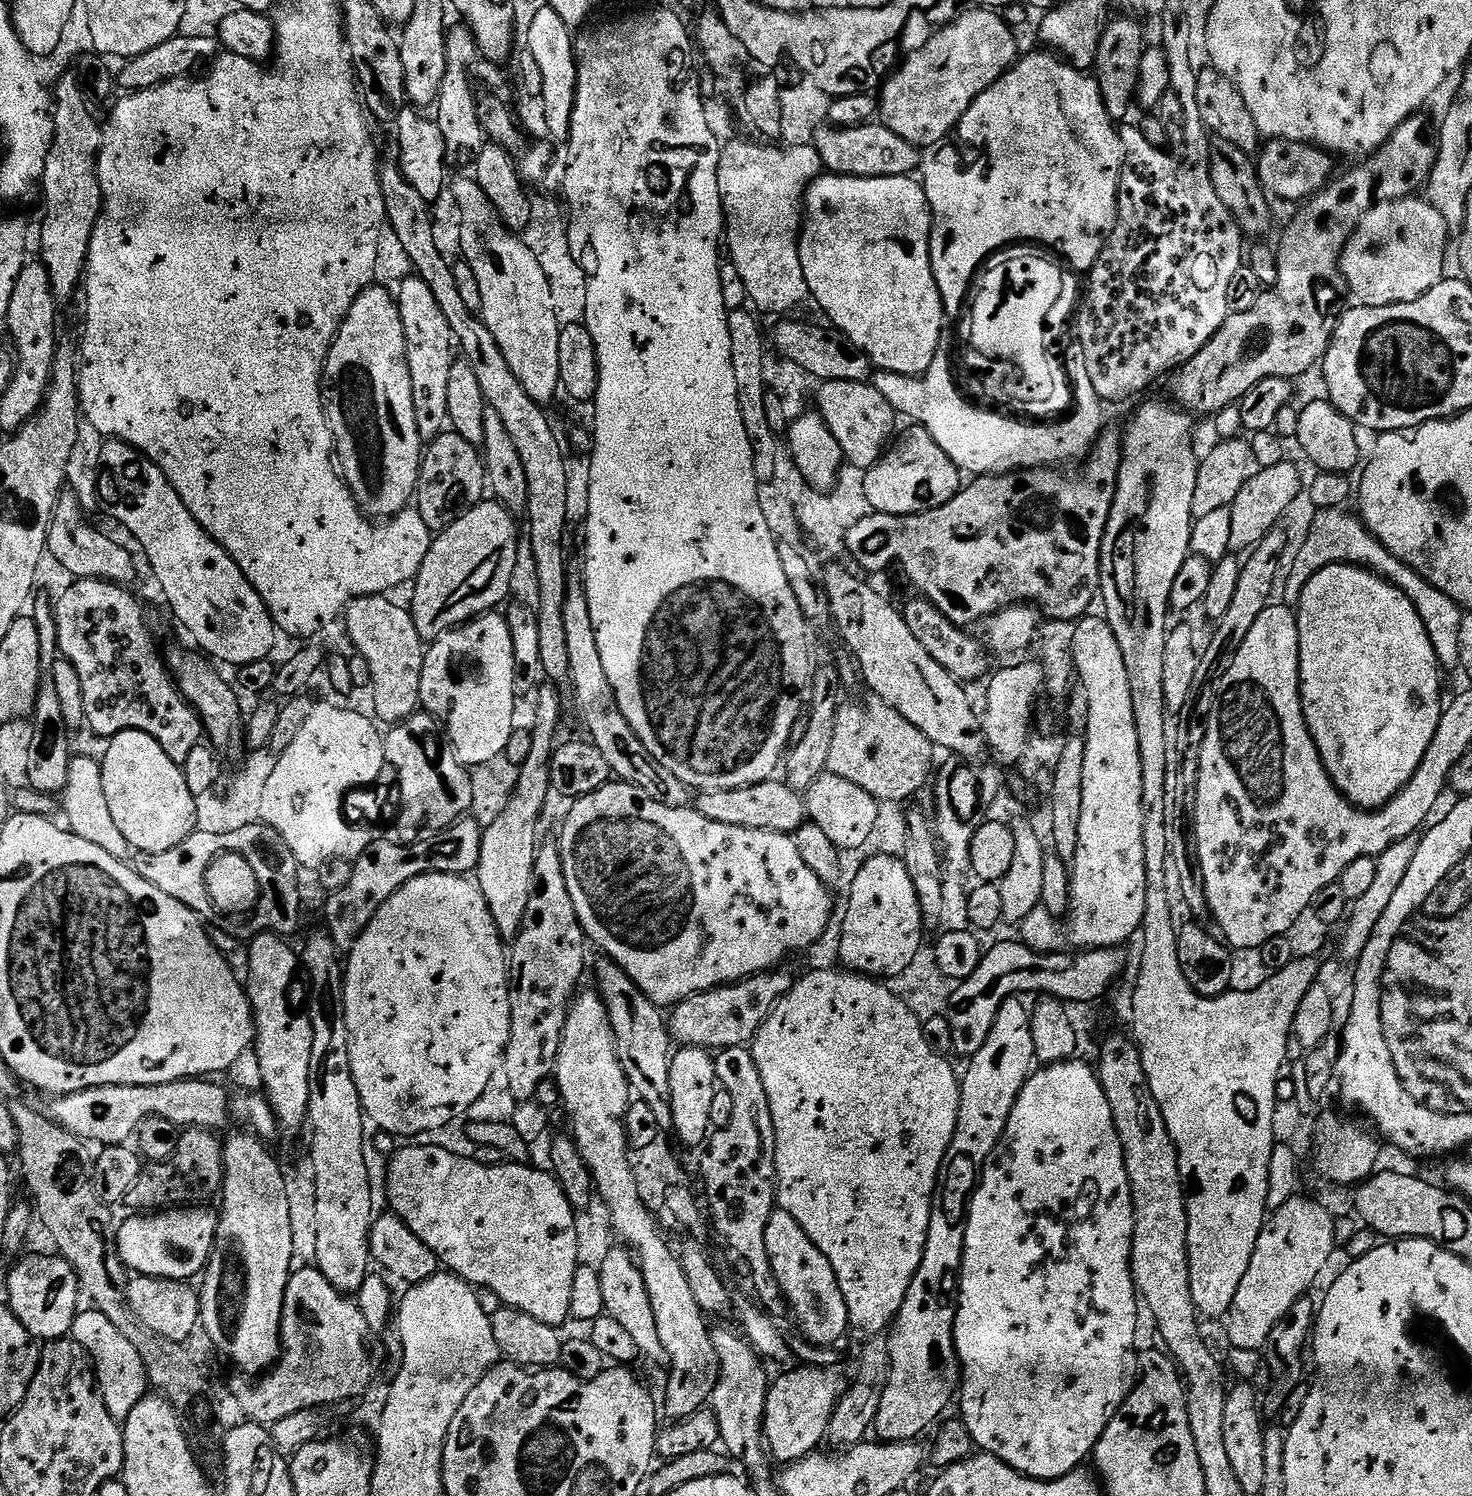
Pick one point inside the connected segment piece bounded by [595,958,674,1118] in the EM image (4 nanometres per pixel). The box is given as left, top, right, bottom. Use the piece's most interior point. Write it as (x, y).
(643, 1040)

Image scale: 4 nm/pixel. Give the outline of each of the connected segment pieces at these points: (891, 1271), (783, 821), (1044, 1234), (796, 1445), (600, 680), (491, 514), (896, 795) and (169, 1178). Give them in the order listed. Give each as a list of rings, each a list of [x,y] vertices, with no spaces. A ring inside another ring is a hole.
[[[820,968],[817,972],[808,972],[801,980],[797,979],[793,983],[791,990],[787,996],[783,996],[772,1009],[770,1015],[766,1018],[764,1025],[756,1032],[756,1037],[752,1039],[750,1049],[753,1054],[754,1062],[757,1063],[758,1072],[761,1074],[762,1082],[765,1084],[766,1098],[769,1100],[770,1114],[773,1118],[773,1130],[775,1132],[775,1147],[776,1147],[776,1197],[779,1207],[795,1218],[798,1226],[802,1226],[802,1230],[806,1230],[806,1234],[814,1242],[814,1246],[818,1246],[818,1250],[822,1250],[824,1257],[830,1262],[830,1266],[834,1270],[834,1274],[838,1278],[838,1284],[842,1290],[842,1294],[846,1298],[848,1306],[848,1319],[853,1325],[856,1324],[864,1332],[880,1332],[889,1327],[893,1323],[893,1314],[899,1312],[900,1304],[904,1301],[904,1296],[908,1292],[908,1287],[912,1285],[914,1274],[918,1270],[918,1266],[922,1262],[922,1256],[926,1250],[926,1242],[928,1241],[928,1231],[930,1230],[930,1218],[932,1217],[932,1198],[936,1195],[936,1182],[940,1179],[940,1168],[944,1165],[944,1158],[948,1154],[948,1148],[952,1145],[952,1139],[956,1133],[956,1123],[960,1117],[960,1094],[962,1091],[962,1080],[952,1069],[952,1064],[947,1059],[947,1055],[936,1052],[932,1048],[932,1042],[924,1030],[924,1025],[910,1008],[906,1006],[906,1002],[902,1001],[895,993],[885,986],[879,979],[873,978],[867,974],[861,974],[851,970],[839,970],[835,972],[832,968]]]
[[[773,778],[752,787],[737,791],[709,791],[701,793],[695,808],[712,821],[726,822],[727,825],[742,825],[743,828],[770,829],[772,832],[795,833],[806,822],[805,799],[787,781]]]
[[[1071,1058],[1071,1059],[1069,1059],[1069,1060],[1064,1060],[1064,1061],[1062,1061],[1062,1062],[1060,1062],[1060,1063],[1057,1063],[1057,1064],[1049,1064],[1049,1065],[1047,1065],[1047,1066],[1040,1066],[1040,1067],[1037,1067],[1037,1068],[1036,1068],[1036,1069],[1035,1069],[1035,1071],[1033,1071],[1033,1073],[1032,1073],[1032,1075],[1031,1075],[1031,1076],[1029,1076],[1029,1078],[1028,1078],[1028,1081],[1027,1081],[1027,1082],[1026,1082],[1026,1083],[1025,1083],[1025,1084],[1024,1084],[1024,1085],[1023,1085],[1023,1086],[1022,1086],[1022,1090],[1021,1090],[1021,1091],[1020,1091],[1020,1093],[1019,1093],[1019,1094],[1018,1094],[1018,1098],[1017,1098],[1017,1099],[1016,1099],[1016,1101],[1015,1101],[1015,1102],[1014,1102],[1014,1110],[1013,1110],[1013,1111],[1012,1111],[1012,1113],[1011,1113],[1011,1114],[1010,1114],[1010,1118],[1009,1118],[1009,1119],[1008,1119],[1008,1125],[1007,1125],[1007,1126],[1006,1126],[1006,1130],[1005,1130],[1005,1131],[1004,1131],[1004,1137],[1003,1137],[1003,1138],[1002,1138],[1002,1139],[1000,1139],[1000,1141],[999,1141],[999,1142],[997,1142],[997,1143],[996,1143],[996,1148],[995,1148],[995,1150],[993,1150],[993,1151],[992,1151],[992,1156],[991,1156],[991,1157],[990,1157],[990,1159],[988,1159],[988,1162],[987,1162],[987,1164],[985,1164],[985,1165],[984,1165],[984,1171],[983,1171],[983,1173],[982,1173],[982,1175],[981,1175],[981,1177],[980,1177],[980,1183],[979,1183],[979,1185],[978,1185],[978,1187],[977,1187],[977,1189],[976,1189],[976,1191],[975,1191],[975,1192],[973,1192],[973,1193],[972,1193],[972,1199],[971,1199],[971,1201],[970,1201],[970,1203],[969,1203],[969,1206],[968,1206],[968,1225],[967,1225],[967,1226],[966,1226],[966,1238],[965,1238],[965,1239],[964,1239],[964,1260],[963,1260],[963,1262],[961,1262],[961,1263],[960,1263],[960,1278],[959,1278],[959,1281],[958,1281],[958,1303],[957,1303],[957,1306],[956,1306],[956,1325],[955,1325],[955,1326],[954,1326],[954,1342],[955,1342],[955,1343],[956,1343],[956,1357],[957,1357],[957,1358],[958,1358],[958,1359],[960,1359],[960,1366],[961,1366],[961,1369],[962,1369],[962,1383],[961,1383],[961,1384],[960,1384],[960,1385],[959,1385],[959,1388],[958,1388],[958,1404],[959,1404],[959,1400],[960,1400],[960,1412],[961,1412],[961,1413],[960,1413],[960,1412],[959,1412],[959,1415],[960,1415],[960,1416],[961,1416],[961,1417],[962,1417],[962,1419],[963,1419],[963,1421],[964,1421],[964,1424],[965,1424],[965,1426],[967,1426],[967,1428],[968,1428],[968,1429],[969,1429],[969,1430],[970,1430],[970,1434],[971,1434],[971,1435],[972,1435],[972,1443],[973,1443],[973,1445],[975,1445],[975,1447],[976,1447],[976,1448],[977,1448],[977,1449],[979,1449],[979,1451],[980,1451],[980,1452],[981,1452],[981,1453],[984,1453],[984,1454],[987,1454],[987,1455],[990,1455],[990,1456],[997,1456],[997,1457],[998,1457],[998,1458],[999,1458],[999,1460],[1001,1460],[1001,1461],[1002,1461],[1002,1462],[1006,1462],[1006,1463],[1007,1463],[1007,1464],[1008,1464],[1008,1465],[1010,1465],[1010,1467],[1012,1467],[1012,1468],[1013,1468],[1013,1469],[1014,1469],[1014,1470],[1018,1470],[1018,1471],[1019,1471],[1019,1472],[1020,1472],[1020,1473],[1022,1473],[1022,1475],[1023,1475],[1023,1476],[1033,1476],[1033,1478],[1034,1478],[1034,1479],[1035,1479],[1035,1480],[1057,1480],[1057,1479],[1058,1479],[1058,1478],[1062,1478],[1062,1477],[1063,1477],[1063,1476],[1065,1476],[1065,1475],[1066,1475],[1066,1474],[1070,1474],[1070,1473],[1071,1473],[1071,1472],[1074,1472],[1074,1471],[1077,1471],[1077,1469],[1079,1469],[1079,1468],[1080,1468],[1080,1467],[1081,1467],[1081,1465],[1083,1465],[1083,1464],[1080,1464],[1080,1463],[1082,1463],[1082,1462],[1083,1462],[1083,1460],[1084,1460],[1084,1459],[1086,1459],[1086,1458],[1087,1458],[1087,1456],[1088,1456],[1088,1459],[1089,1459],[1089,1457],[1091,1457],[1091,1456],[1092,1456],[1092,1455],[1093,1455],[1093,1453],[1095,1453],[1095,1451],[1096,1451],[1096,1443],[1098,1443],[1098,1442],[1099,1442],[1099,1440],[1100,1440],[1100,1439],[1101,1439],[1101,1438],[1102,1438],[1102,1434],[1103,1434],[1103,1433],[1104,1433],[1104,1431],[1105,1431],[1105,1430],[1106,1430],[1106,1428],[1107,1428],[1107,1426],[1108,1426],[1108,1424],[1109,1424],[1109,1422],[1110,1422],[1110,1421],[1112,1421],[1112,1419],[1113,1419],[1113,1418],[1114,1418],[1114,1414],[1115,1414],[1115,1413],[1116,1413],[1116,1411],[1117,1411],[1117,1410],[1119,1410],[1119,1409],[1120,1409],[1120,1408],[1121,1408],[1121,1406],[1123,1406],[1123,1404],[1124,1404],[1124,1399],[1126,1399],[1126,1397],[1128,1397],[1128,1396],[1129,1396],[1129,1395],[1130,1395],[1130,1393],[1132,1393],[1132,1389],[1133,1389],[1133,1388],[1135,1388],[1135,1387],[1136,1387],[1136,1385],[1137,1385],[1137,1383],[1138,1383],[1138,1352],[1137,1352],[1137,1356],[1136,1356],[1136,1331],[1138,1331],[1138,1330],[1139,1330],[1139,1328],[1140,1328],[1140,1308],[1141,1308],[1141,1312],[1142,1312],[1142,1304],[1141,1304],[1141,1301],[1140,1301],[1140,1300],[1139,1300],[1139,1299],[1138,1299],[1138,1289],[1137,1289],[1137,1286],[1136,1286],[1136,1279],[1135,1279],[1135,1277],[1133,1277],[1133,1276],[1132,1276],[1132,1236],[1133,1236],[1133,1235],[1135,1235],[1135,1233],[1136,1233],[1136,1201],[1135,1201],[1135,1200],[1133,1200],[1133,1198],[1132,1198],[1132,1182],[1131,1182],[1131,1180],[1130,1180],[1130,1178],[1129,1178],[1129,1177],[1128,1177],[1128,1166],[1127,1166],[1127,1164],[1126,1164],[1126,1162],[1125,1162],[1125,1161],[1124,1161],[1124,1147],[1123,1147],[1123,1146],[1122,1146],[1122,1142],[1121,1142],[1121,1141],[1120,1141],[1120,1135],[1119,1135],[1119,1134],[1118,1134],[1118,1130],[1117,1130],[1117,1129],[1116,1129],[1116,1123],[1115,1123],[1115,1122],[1114,1122],[1114,1114],[1113,1114],[1113,1113],[1112,1113],[1112,1110],[1111,1110],[1111,1108],[1110,1108],[1110,1102],[1109,1102],[1109,1101],[1108,1101],[1108,1098],[1107,1098],[1107,1096],[1106,1096],[1106,1090],[1105,1090],[1105,1089],[1104,1089],[1104,1086],[1103,1086],[1103,1084],[1102,1084],[1102,1082],[1101,1082],[1101,1081],[1100,1081],[1100,1078],[1099,1078],[1099,1075],[1098,1075],[1098,1072],[1097,1072],[1097,1069],[1096,1069],[1096,1068],[1095,1068],[1095,1067],[1093,1067],[1093,1065],[1092,1065],[1092,1068],[1091,1068],[1091,1066],[1090,1066],[1090,1065],[1088,1065],[1088,1064],[1087,1064],[1087,1062],[1086,1062],[1086,1061],[1084,1061],[1084,1060],[1080,1060],[1080,1059],[1081,1059],[1081,1058]]]
[[[796,1368],[777,1380],[775,1377],[764,1411],[764,1438],[769,1453],[783,1462],[795,1462],[813,1455],[824,1435],[829,1435],[829,1424],[845,1391],[846,1380],[824,1368]]]
[[[580,578],[569,579],[566,606],[564,607],[564,625],[566,626],[566,646],[570,649],[570,682],[576,686],[576,700],[584,711],[584,720],[588,723],[588,732],[592,743],[606,756],[611,768],[611,775],[623,783],[633,784],[642,790],[654,802],[671,808],[689,807],[687,783],[665,761],[654,758],[650,750],[634,734],[630,722],[622,714],[616,701],[610,678],[606,678],[606,669],[602,666],[602,654],[598,652],[598,638],[594,634],[594,622],[590,622],[590,606],[586,598],[584,581]]]
[[[481,502],[473,506],[466,514],[462,514],[462,518],[443,529],[432,545],[427,545],[424,558],[420,562],[420,572],[416,575],[415,597],[411,609],[414,626],[418,626],[418,634],[426,642],[439,640],[445,632],[451,632],[485,612],[499,609],[499,604],[504,599],[509,599],[518,541],[517,517],[499,502],[488,503]]]
[[[868,698],[865,704],[848,704],[839,709],[836,713],[836,725],[834,726],[834,742],[830,745],[830,758],[828,759],[827,771],[839,778],[846,778],[860,786],[866,793],[873,796],[879,802],[887,802],[899,805],[902,800],[908,800],[915,792],[924,788],[928,775],[932,772],[932,752],[934,746],[898,710],[894,710],[885,700],[879,698]]]
[[[207,1128],[183,1129],[177,1152],[168,1160],[152,1162],[143,1169],[129,1190],[127,1206],[132,1210],[167,1210],[185,1206],[208,1206],[224,1186],[224,1145],[221,1137]]]

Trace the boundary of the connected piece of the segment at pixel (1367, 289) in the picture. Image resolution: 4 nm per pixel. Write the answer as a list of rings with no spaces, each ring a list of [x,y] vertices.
[[[1405,198],[1387,200],[1376,204],[1354,230],[1340,260],[1340,271],[1344,273],[1349,293],[1357,296],[1361,305],[1369,308],[1381,308],[1391,304],[1405,304],[1422,298],[1434,286],[1445,279],[1444,259],[1448,256],[1449,224],[1444,220],[1444,213],[1424,198]]]

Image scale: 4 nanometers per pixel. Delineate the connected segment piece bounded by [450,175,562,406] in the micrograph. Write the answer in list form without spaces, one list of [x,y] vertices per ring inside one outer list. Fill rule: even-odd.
[[[471,175],[454,179],[450,193],[461,208],[461,253],[474,272],[481,290],[482,304],[478,315],[488,325],[498,342],[514,378],[522,382],[522,390],[541,406],[561,391],[558,366],[560,324],[555,316],[550,282],[542,270],[542,262],[534,256],[517,233],[507,228],[482,186]]]

